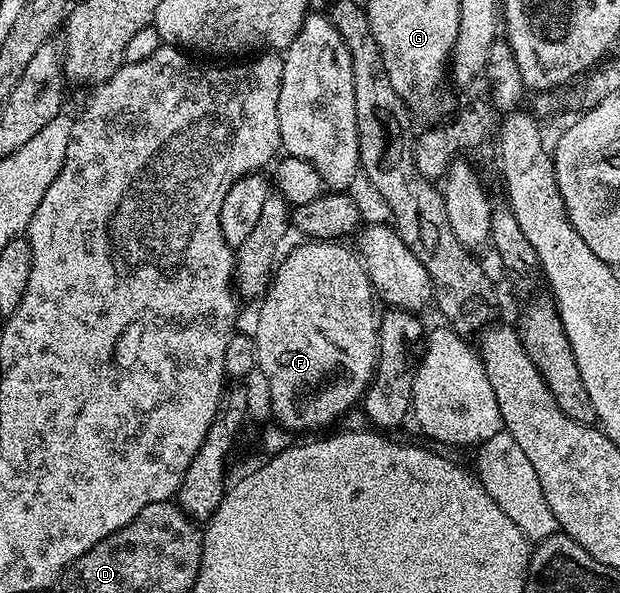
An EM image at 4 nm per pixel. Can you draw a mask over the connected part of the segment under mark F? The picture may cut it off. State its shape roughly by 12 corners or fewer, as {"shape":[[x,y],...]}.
{"shape":[[284,255],[253,339],[271,412],[327,428],[370,388],[377,293],[362,259]]}

